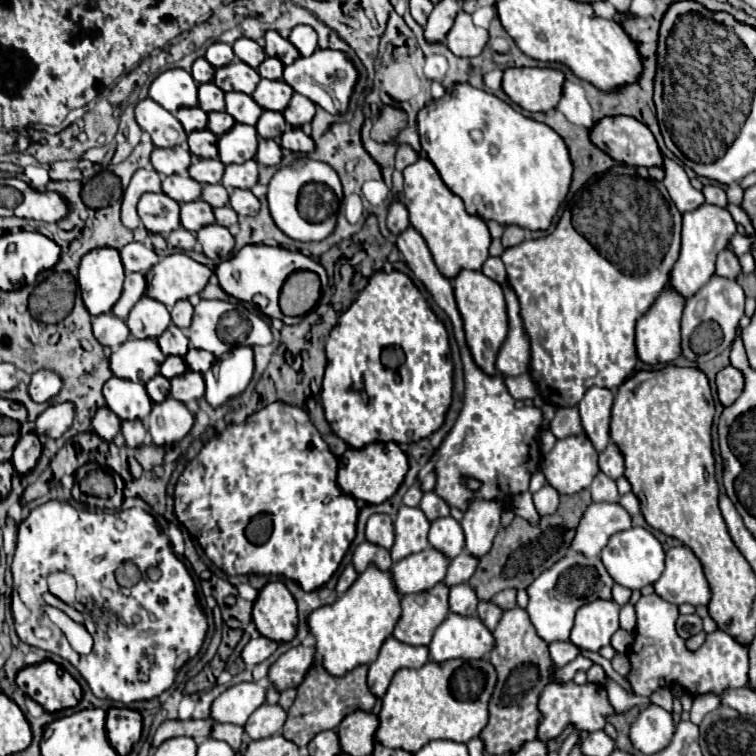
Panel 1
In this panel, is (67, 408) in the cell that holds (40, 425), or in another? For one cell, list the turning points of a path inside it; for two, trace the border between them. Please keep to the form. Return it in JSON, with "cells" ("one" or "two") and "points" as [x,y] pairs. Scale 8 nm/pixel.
{"cells":"one","points":[[53,415]]}

